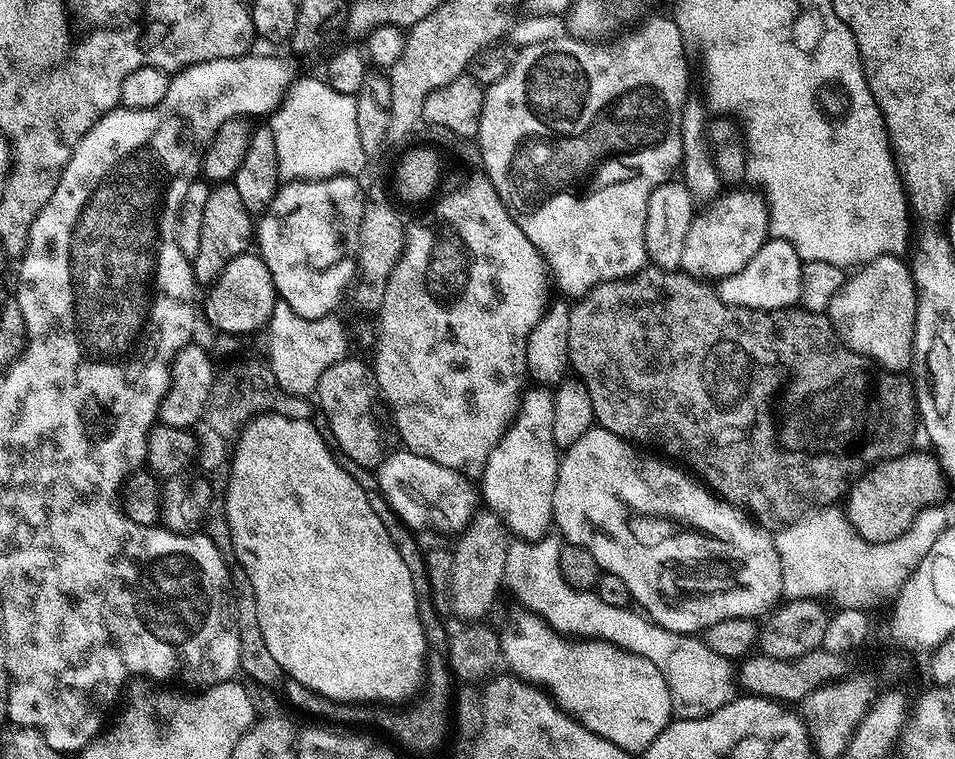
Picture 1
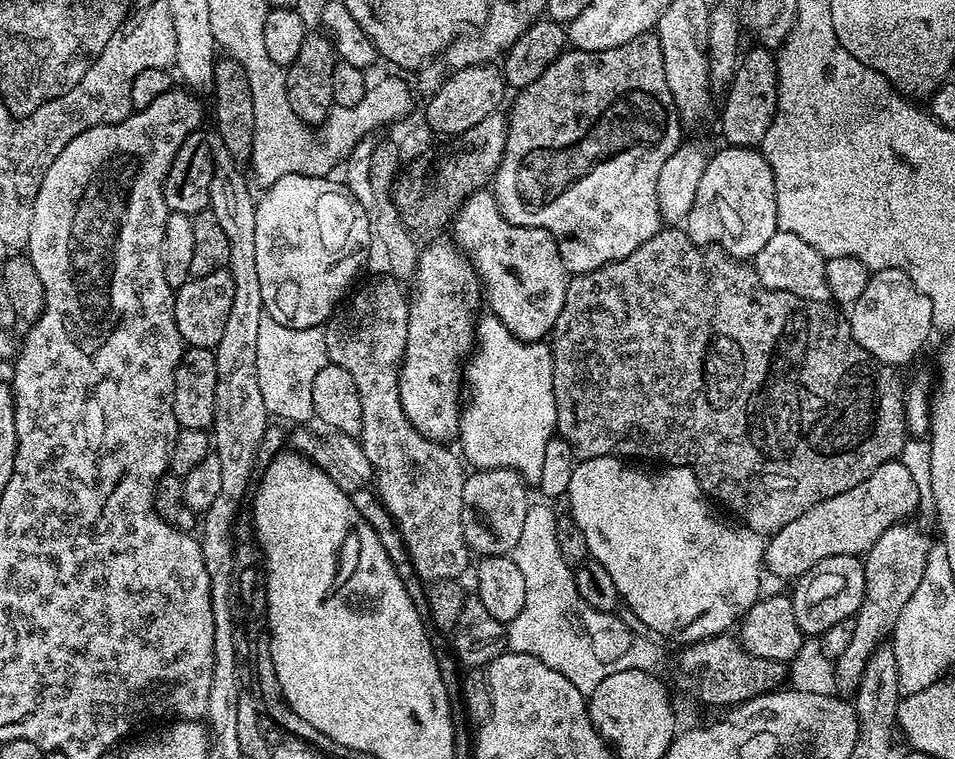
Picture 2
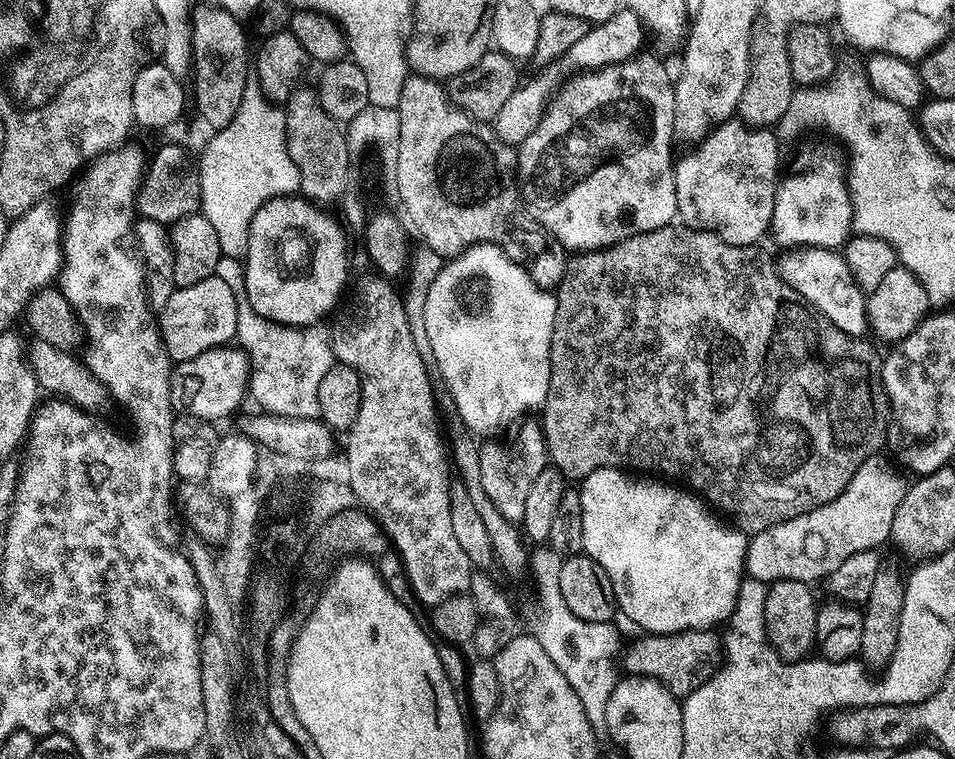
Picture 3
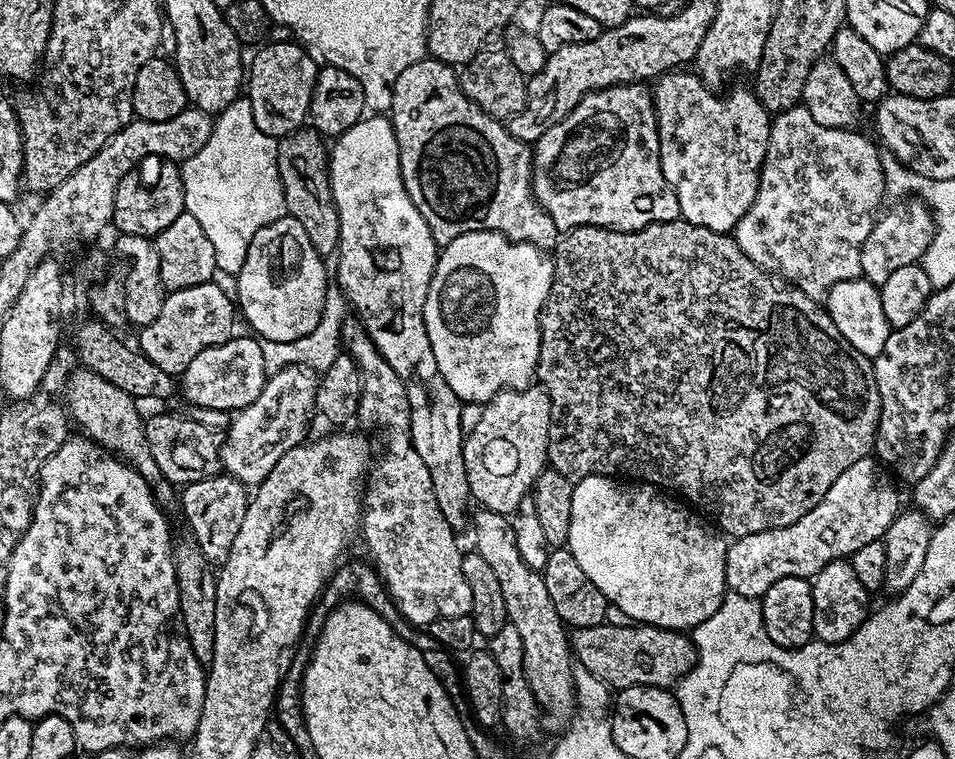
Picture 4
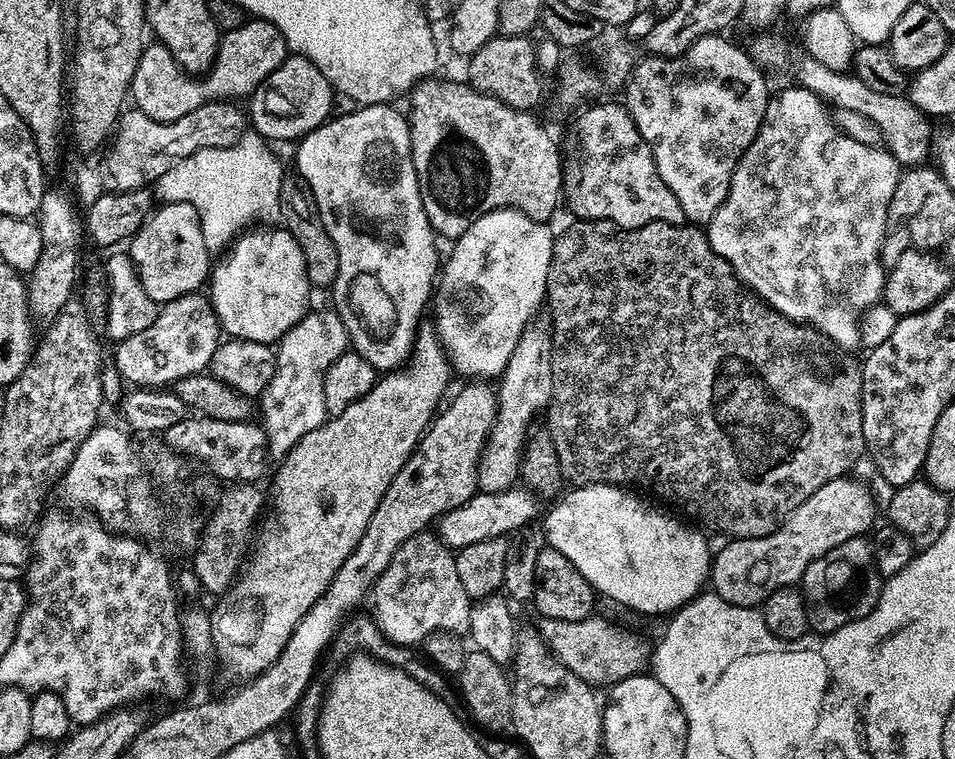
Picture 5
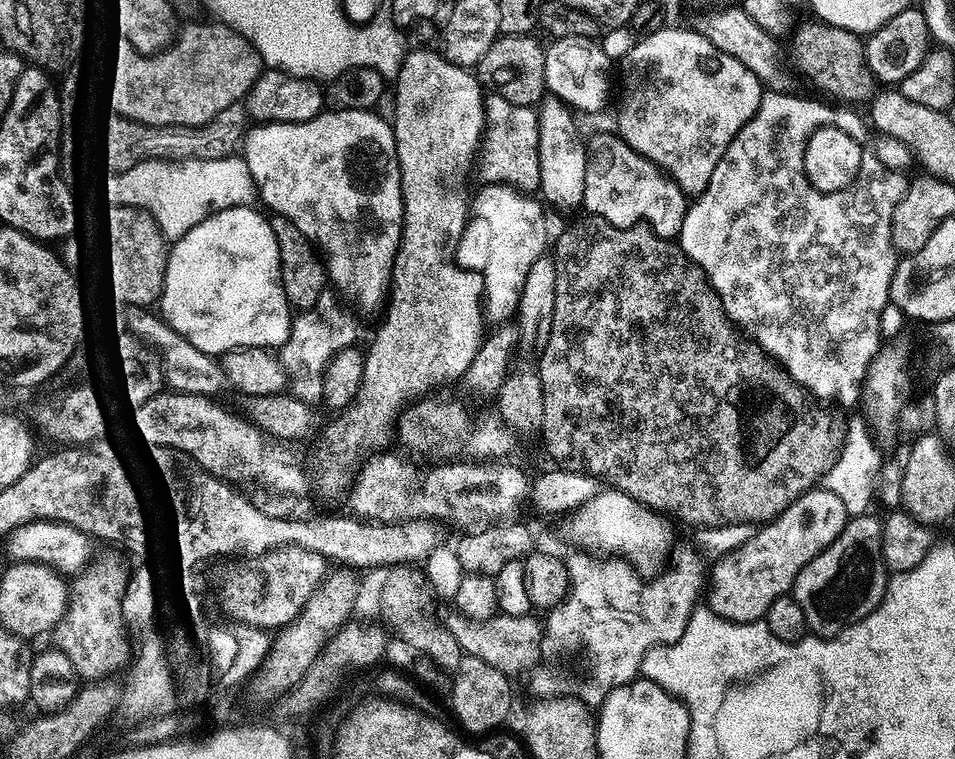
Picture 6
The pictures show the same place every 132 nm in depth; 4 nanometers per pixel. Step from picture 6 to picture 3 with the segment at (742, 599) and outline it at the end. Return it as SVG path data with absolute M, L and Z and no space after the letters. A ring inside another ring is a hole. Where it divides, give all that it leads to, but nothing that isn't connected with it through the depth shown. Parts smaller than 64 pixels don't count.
M877 454L866 458L858 470L854 470L854 478L834 498L834 502L826 502L826 506L818 506L806 514L798 514L798 518L790 518L778 526L770 526L770 530L755 533L748 541L748 558L746 572L751 579L771 582L773 580L812 580L823 581L846 558L859 552L870 552L879 549L879 544L888 544L892 538L894 514L898 514L898 506L902 506L902 498L906 494L908 484L904 480L905 473L887 455Z

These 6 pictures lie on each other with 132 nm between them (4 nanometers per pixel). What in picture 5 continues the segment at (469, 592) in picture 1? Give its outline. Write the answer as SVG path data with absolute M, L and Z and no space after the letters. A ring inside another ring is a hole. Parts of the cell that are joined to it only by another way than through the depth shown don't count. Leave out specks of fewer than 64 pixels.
M537 314L524 328L522 338L518 338L518 346L514 346L514 354L510 354L510 362L506 362L506 370L498 377L496 421L484 444L480 465L476 468L479 491L501 492L520 480L520 459L533 427L532 419L547 409L552 400L553 386L552 318L547 314Z

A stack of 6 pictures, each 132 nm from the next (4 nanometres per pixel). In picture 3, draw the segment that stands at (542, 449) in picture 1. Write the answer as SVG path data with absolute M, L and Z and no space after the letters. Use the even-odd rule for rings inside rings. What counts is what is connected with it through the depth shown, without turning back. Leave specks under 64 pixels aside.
M497 243L474 244L442 264L426 299L427 337L444 385L470 433L496 432L507 424L515 425L524 418L519 416L526 415L531 408L543 409L550 390L550 342L555 313L555 295L540 289L528 277L527 267L517 263Z

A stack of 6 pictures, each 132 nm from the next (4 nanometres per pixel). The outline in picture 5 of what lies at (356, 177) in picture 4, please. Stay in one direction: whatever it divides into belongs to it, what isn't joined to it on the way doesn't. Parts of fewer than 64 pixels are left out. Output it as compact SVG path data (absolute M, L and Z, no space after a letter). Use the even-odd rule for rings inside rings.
M373 102L357 107L355 112L346 112L329 119L327 124L318 126L310 134L301 136L296 148L296 168L300 171L299 179L306 185L310 193L312 203L316 206L316 212L322 218L322 226L326 226L326 234L334 242L338 250L338 278L331 286L330 295L331 303L334 310L342 318L342 322L348 331L351 351L358 353L370 366L374 366L381 373L387 374L393 370L400 370L408 363L408 358L412 354L412 347L416 341L416 329L420 327L425 319L424 307L429 307L430 301L434 296L434 285L438 280L438 273L442 268L442 252L436 249L437 233L432 230L432 223L426 218L422 198L420 197L420 187L418 178L414 170L412 161L412 143L410 142L410 130L408 129L408 117L402 111L392 108L388 102Z

